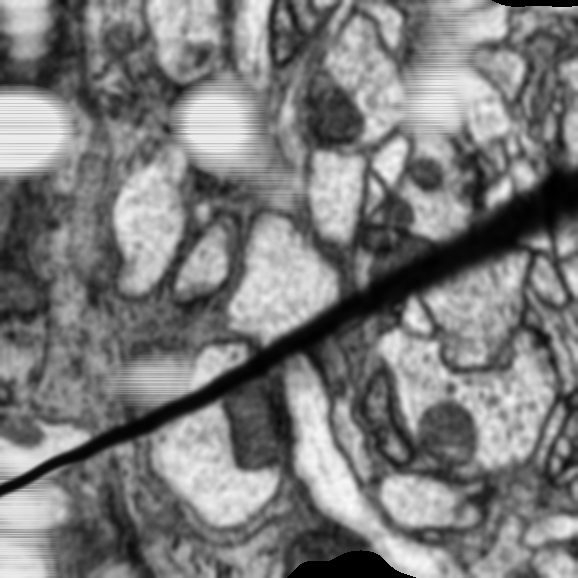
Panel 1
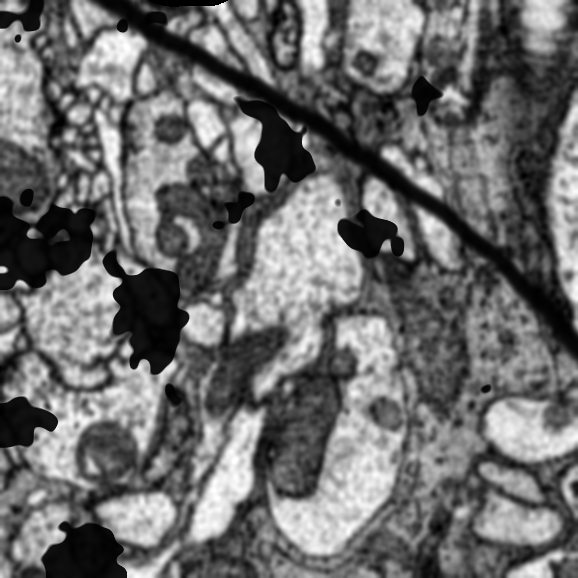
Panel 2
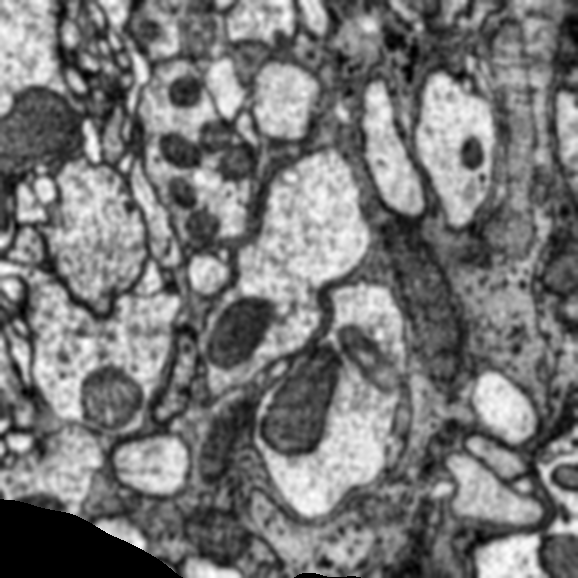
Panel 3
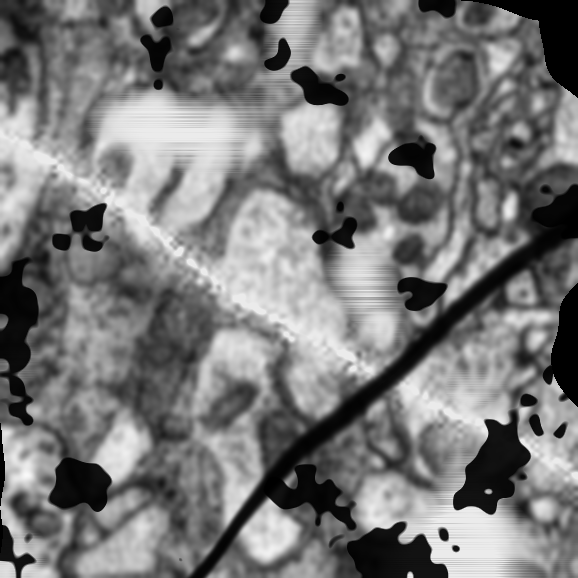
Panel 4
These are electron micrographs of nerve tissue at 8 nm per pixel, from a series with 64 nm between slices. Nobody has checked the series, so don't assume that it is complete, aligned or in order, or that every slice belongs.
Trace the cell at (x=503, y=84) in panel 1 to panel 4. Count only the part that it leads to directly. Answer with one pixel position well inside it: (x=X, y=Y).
(x=479, y=14)

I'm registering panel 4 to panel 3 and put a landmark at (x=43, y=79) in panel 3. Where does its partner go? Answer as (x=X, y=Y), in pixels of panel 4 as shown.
(x=561, y=156)

